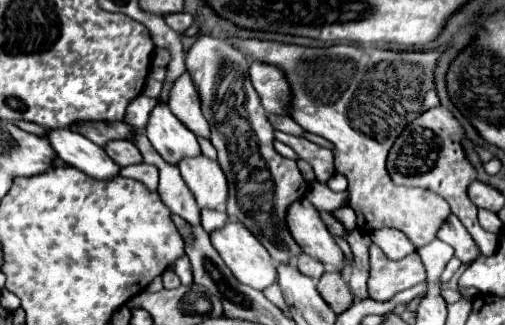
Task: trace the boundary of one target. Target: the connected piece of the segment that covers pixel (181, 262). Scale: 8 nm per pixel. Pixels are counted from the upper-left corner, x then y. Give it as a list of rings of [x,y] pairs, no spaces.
[[[180,257],[176,259],[176,267],[174,267],[174,273],[180,277],[182,285],[192,285],[194,279],[192,279],[192,263],[188,263],[188,257]]]

